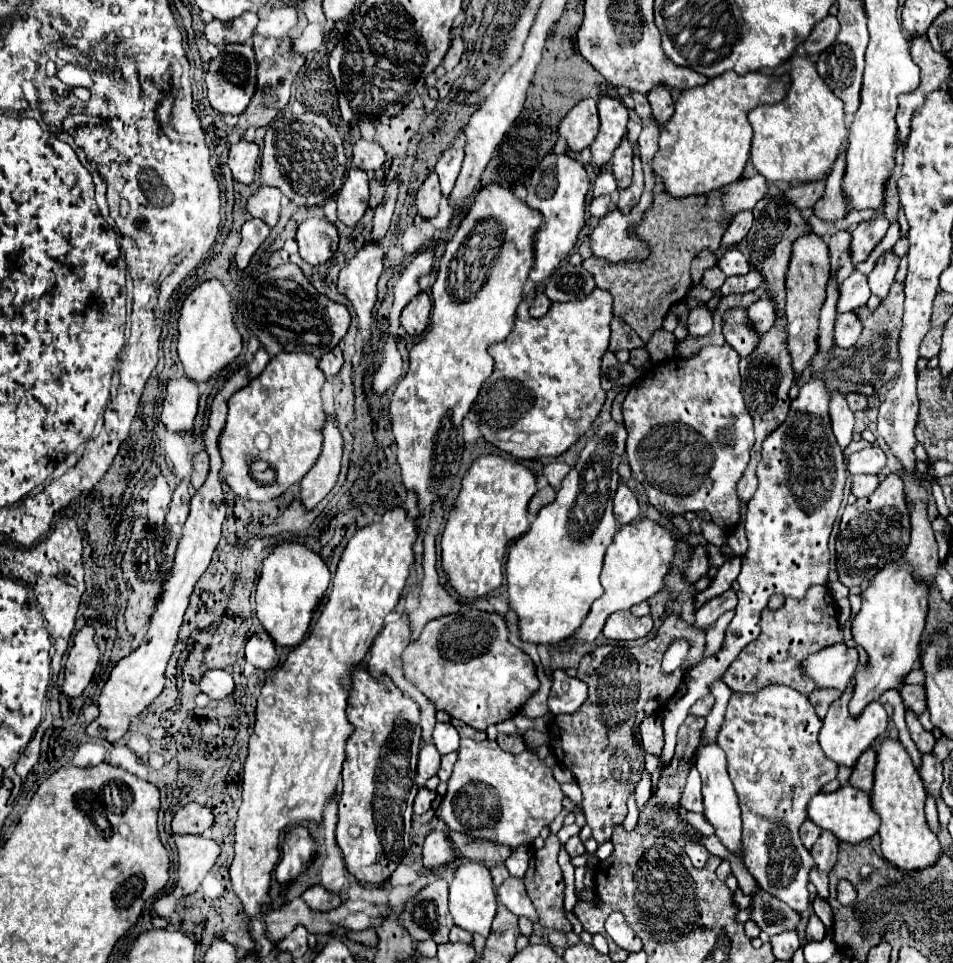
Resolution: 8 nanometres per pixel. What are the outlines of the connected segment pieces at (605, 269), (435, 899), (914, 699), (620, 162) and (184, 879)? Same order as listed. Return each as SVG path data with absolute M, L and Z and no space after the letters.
M715 190L707 196L689 196L673 198L669 194L657 194L651 208L645 214L643 224L637 228L637 234L649 244L651 256L645 262L621 262L611 264L603 258L583 260L583 268L591 272L601 290L611 292L613 296L613 314L621 316L643 342L651 338L655 330L661 328L661 322L669 308L675 302L681 302L691 288L689 266L693 258L703 250L719 248L725 228L721 226L721 194Z
M439 876L405 902L403 912L399 914L399 924L413 940L431 938L437 944L449 942L447 934L453 928L453 920L447 908L447 888L447 880Z
M905 684L901 688L901 698L905 702L905 708L913 710L915 714L923 714L927 710L927 696L923 684Z
M623 138L623 142L617 146L613 160L611 160L611 168L617 180L617 188L623 190L631 184L631 176L633 176L633 144Z
M195 834L175 836L175 844L177 844L177 856L179 856L175 888L171 896L159 898L153 906L161 918L167 918L183 896L197 890L197 886L203 882L205 874L213 868L221 852L215 840L195 836Z

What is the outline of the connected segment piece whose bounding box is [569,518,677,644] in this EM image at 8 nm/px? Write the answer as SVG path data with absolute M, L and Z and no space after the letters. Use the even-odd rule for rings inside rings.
M639 518L631 526L619 528L615 534L615 540L607 548L607 556L605 556L605 564L601 572L601 584L605 592L599 600L593 602L587 620L577 630L577 636L569 642L571 644L593 642L601 634L605 620L611 612L629 610L631 606L655 596L663 588L663 578L671 570L671 564L675 558L675 542L677 538L665 526L649 518Z

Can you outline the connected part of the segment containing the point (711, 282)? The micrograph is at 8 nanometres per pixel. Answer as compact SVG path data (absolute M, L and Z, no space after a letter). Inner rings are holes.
M713 266L713 268L705 270L701 284L707 286L709 290L717 290L717 288L721 288L723 282L725 282L725 274L719 270L719 266Z

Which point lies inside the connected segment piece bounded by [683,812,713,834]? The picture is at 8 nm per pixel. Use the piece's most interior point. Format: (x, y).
(699, 821)

